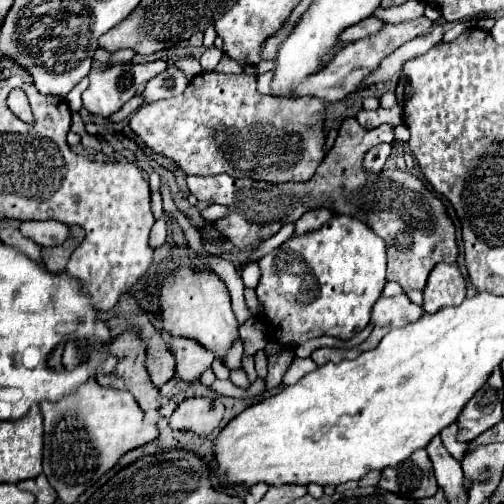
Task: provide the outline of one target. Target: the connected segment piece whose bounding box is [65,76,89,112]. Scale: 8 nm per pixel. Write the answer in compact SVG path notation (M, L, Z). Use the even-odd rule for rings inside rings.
M86 76L82 81L70 91L65 98L71 112L78 112L82 108L81 95L89 85L89 78Z

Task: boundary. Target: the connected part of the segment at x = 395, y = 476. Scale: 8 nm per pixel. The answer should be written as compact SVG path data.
M426 449L416 451L398 467L384 469L378 487L410 499L432 497L438 491L438 485Z

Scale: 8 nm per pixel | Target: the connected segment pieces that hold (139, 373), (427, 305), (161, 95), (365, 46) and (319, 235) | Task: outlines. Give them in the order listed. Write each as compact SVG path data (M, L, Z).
M124 331L114 339L110 351L114 355L120 355L120 363L116 365L116 371L112 375L98 375L96 377L98 385L132 393L136 403L140 403L142 411L158 409L160 393L148 379L144 367L144 355L146 355L144 339L132 331Z
M438 263L424 287L424 313L434 313L446 305L460 305L466 297L466 281L456 263Z
M168 65L166 71L162 71L160 75L152 77L146 83L142 91L144 103L154 103L160 99L176 97L186 89L186 85L188 85L188 77L184 75L184 71L180 71L176 65Z
M420 17L412 23L400 23L400 25L384 25L384 31L380 31L378 35L372 35L368 39L360 39L356 43L350 43L346 45L344 49L340 49L334 59L322 69L318 71L316 75L312 75L312 79L308 83L304 83L304 87L300 87L300 91L304 91L304 95L316 95L320 99L326 99L326 101L338 101L338 99L344 99L348 93L356 91L360 81L380 65L380 61L390 55L394 49L398 49L400 45L404 45L406 41L418 37L418 35L424 35L428 29L430 29L432 21L426 19L426 17Z
M334 215L316 231L290 237L286 243L264 255L260 261L260 283L256 295L264 305L264 317L274 327L272 337L294 347L320 335L332 335L338 339L350 339L362 331L370 321L370 311L376 299L382 295L386 283L386 245L364 221L348 215Z

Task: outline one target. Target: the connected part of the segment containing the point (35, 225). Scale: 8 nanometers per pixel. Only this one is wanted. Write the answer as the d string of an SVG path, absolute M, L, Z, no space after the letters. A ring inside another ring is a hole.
M22 221L20 223L20 233L24 237L30 237L34 243L52 247L64 243L68 237L68 225L60 221Z

